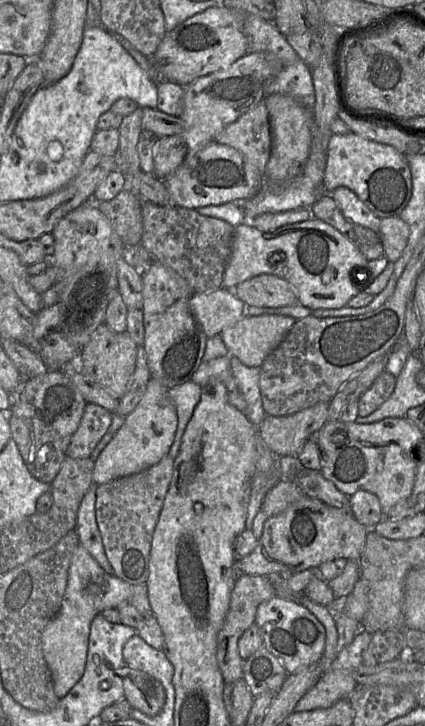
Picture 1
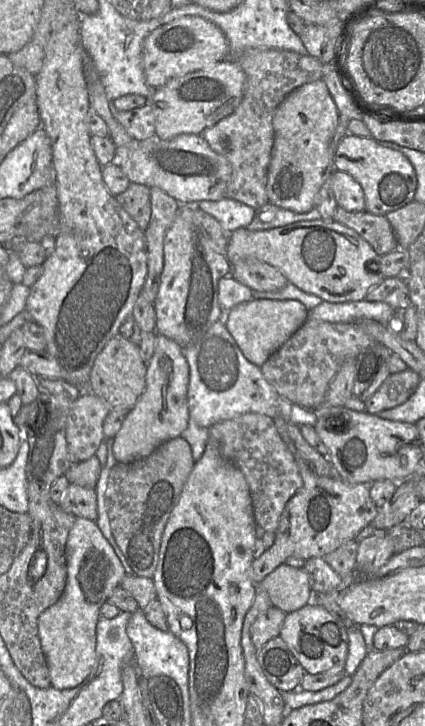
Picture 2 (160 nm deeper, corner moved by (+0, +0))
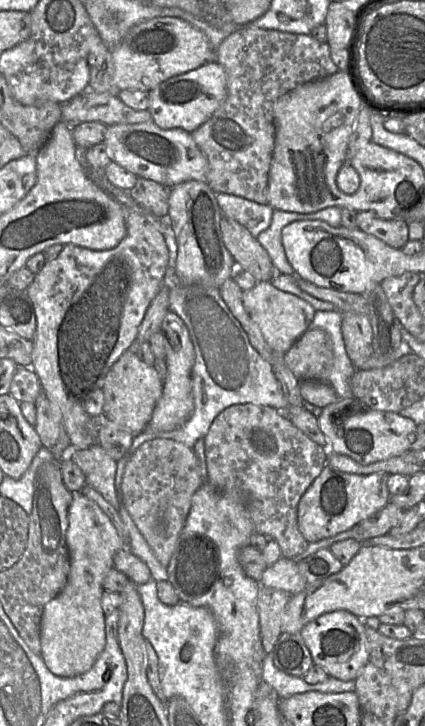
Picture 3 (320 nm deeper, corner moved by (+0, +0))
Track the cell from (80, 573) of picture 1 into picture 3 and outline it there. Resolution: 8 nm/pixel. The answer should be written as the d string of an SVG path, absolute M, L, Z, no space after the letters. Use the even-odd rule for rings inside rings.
M75 493L69 507L67 547L70 571L61 592L49 601L41 618L41 657L56 676L74 677L91 669L105 646L102 582L114 567L114 555L127 548L108 516L91 499Z

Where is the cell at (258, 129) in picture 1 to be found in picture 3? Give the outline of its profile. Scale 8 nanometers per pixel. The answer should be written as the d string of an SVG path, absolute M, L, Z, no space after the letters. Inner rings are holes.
M241 26L226 37L214 53L214 60L225 70L227 94L221 106L196 130L190 133L207 160L206 182L215 193L245 198L267 204L268 173L274 147L272 108L275 101L298 85L327 78L339 71L330 57L330 46L311 35L293 34Z

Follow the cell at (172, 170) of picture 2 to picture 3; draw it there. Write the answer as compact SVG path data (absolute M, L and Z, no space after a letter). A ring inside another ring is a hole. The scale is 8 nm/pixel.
M152 120L137 124L107 126L104 144L112 162L138 177L172 188L180 183L206 181L207 160L192 135L182 129L162 129Z

